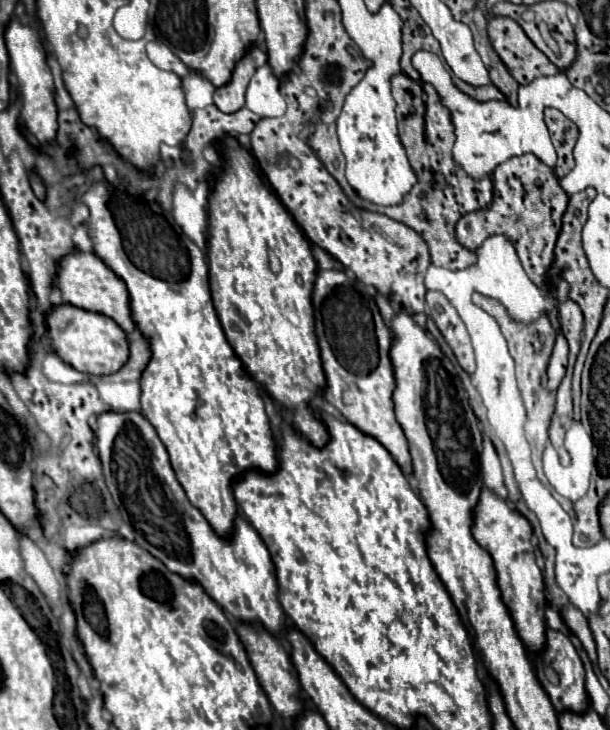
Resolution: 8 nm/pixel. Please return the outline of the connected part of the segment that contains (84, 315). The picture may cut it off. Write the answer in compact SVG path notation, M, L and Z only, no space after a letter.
M59 304L47 312L47 338L51 340L53 352L69 366L83 374L111 374L117 372L125 358L129 358L129 346L125 340L125 332L107 316L97 312L87 312L83 308L71 304Z

